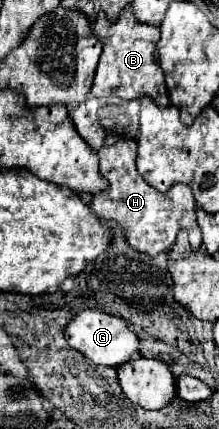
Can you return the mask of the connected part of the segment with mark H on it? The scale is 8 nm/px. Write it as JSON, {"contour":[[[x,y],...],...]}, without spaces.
{"contour":[[[120,139],[114,145],[104,145],[98,149],[100,157],[100,175],[108,181],[108,189],[104,193],[96,193],[92,197],[92,211],[102,217],[116,221],[124,227],[128,243],[140,253],[158,255],[170,249],[176,241],[176,235],[182,227],[190,229],[194,225],[196,201],[192,197],[192,189],[186,185],[172,185],[168,193],[160,193],[148,185],[140,173],[136,171],[137,143],[133,139]]]}

